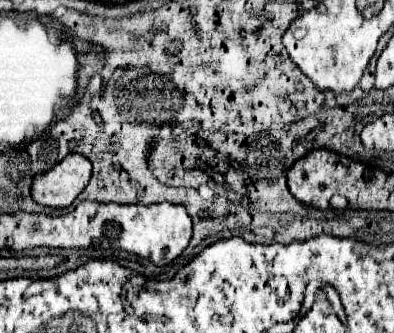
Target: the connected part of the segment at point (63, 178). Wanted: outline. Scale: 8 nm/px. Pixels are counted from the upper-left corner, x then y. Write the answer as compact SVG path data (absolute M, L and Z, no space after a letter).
M78 153L66 155L50 171L32 181L32 199L46 207L68 207L90 181L92 163Z

